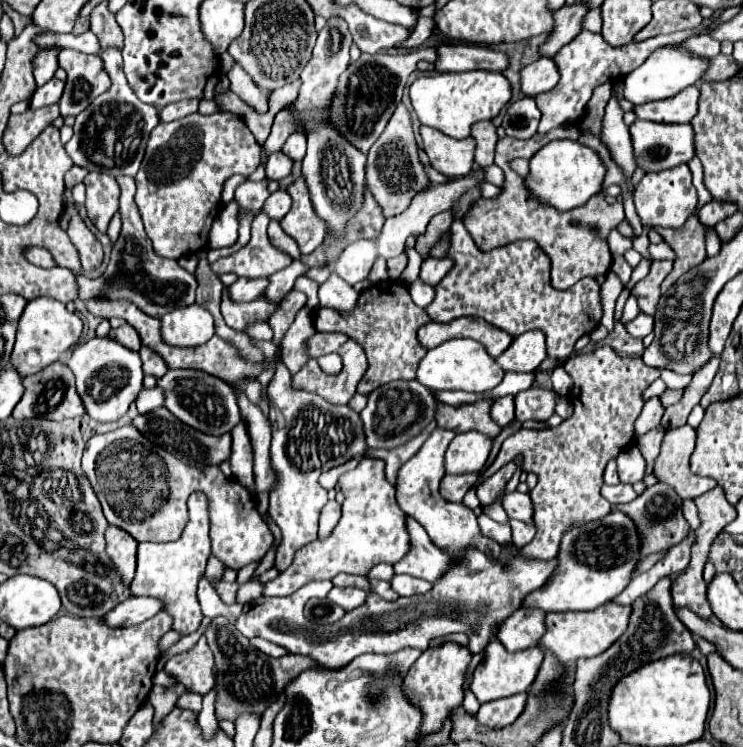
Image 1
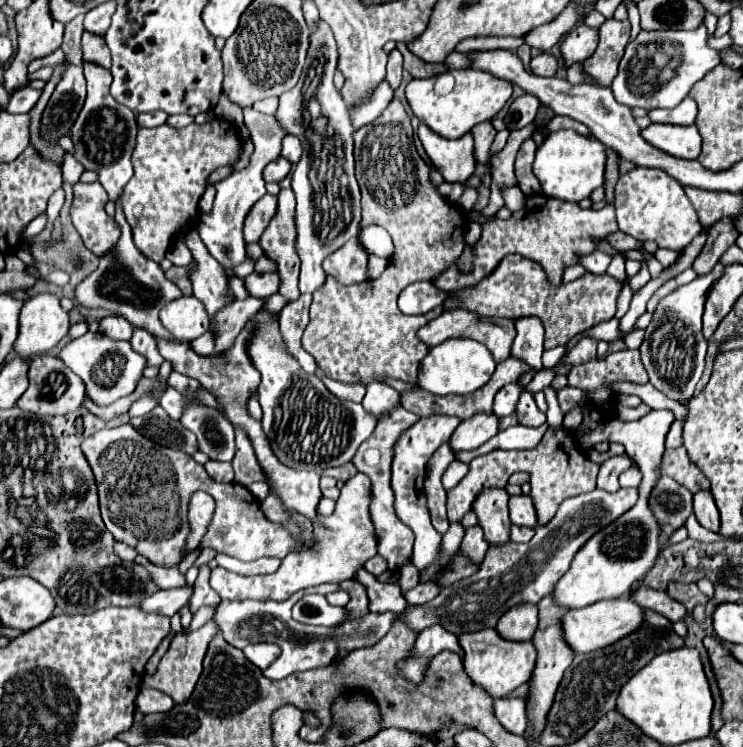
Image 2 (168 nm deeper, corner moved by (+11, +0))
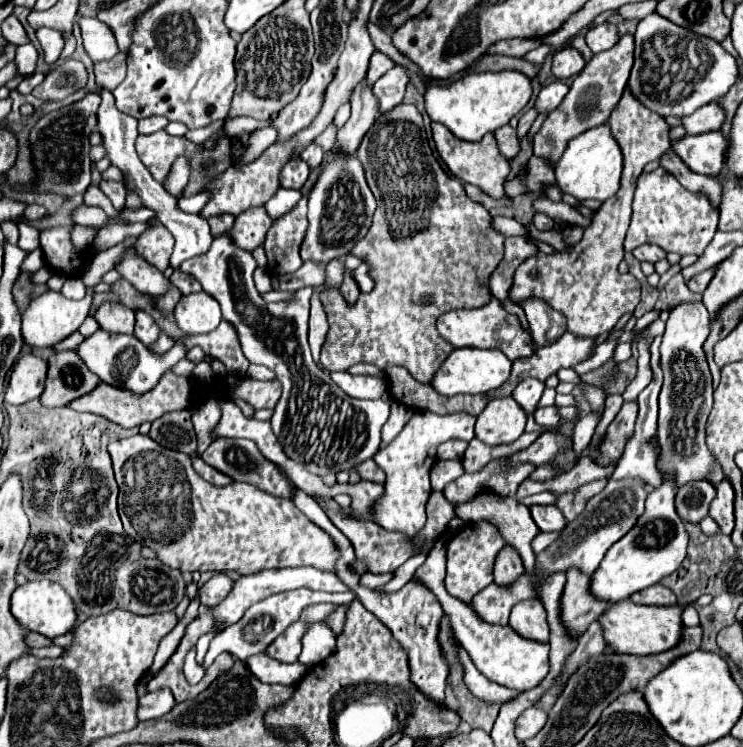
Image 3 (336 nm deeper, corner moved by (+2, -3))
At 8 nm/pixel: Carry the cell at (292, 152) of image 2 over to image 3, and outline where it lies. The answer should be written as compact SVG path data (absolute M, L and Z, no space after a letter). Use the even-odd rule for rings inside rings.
M309 144L309 148L305 148L305 152L301 152L299 156L301 160L305 160L309 164L309 168L317 168L321 164L321 158L323 158L323 150L317 146L317 144Z

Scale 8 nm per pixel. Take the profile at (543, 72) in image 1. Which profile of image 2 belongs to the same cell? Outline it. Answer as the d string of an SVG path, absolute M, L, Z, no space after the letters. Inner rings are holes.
M540 53L532 59L530 63L532 67L532 73L534 75L540 75L540 77L554 77L556 71L558 71L558 59L550 53Z

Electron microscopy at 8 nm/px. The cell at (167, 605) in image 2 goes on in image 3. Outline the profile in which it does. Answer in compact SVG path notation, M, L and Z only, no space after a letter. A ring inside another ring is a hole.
M215 574L209 582L205 582L199 590L197 590L197 598L203 606L211 608L211 606L217 606L231 590L233 586L233 580L227 578L225 574Z

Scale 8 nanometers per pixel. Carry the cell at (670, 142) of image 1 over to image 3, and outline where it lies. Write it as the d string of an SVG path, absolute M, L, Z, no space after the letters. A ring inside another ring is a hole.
M705 132L695 136L683 136L671 142L671 148L677 150L677 156L699 174L715 176L723 168L723 152L727 148L721 132Z

